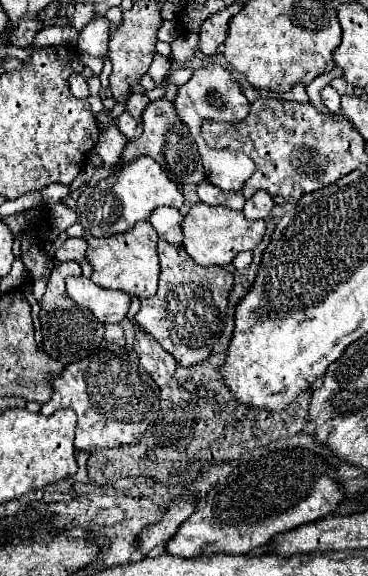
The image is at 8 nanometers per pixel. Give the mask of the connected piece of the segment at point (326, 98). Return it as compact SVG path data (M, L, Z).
M326 85L326 87L320 91L320 97L322 97L322 103L324 103L324 107L326 107L328 111L332 111L332 113L338 113L338 111L340 111L340 95L338 95L338 91L336 91L334 87Z

